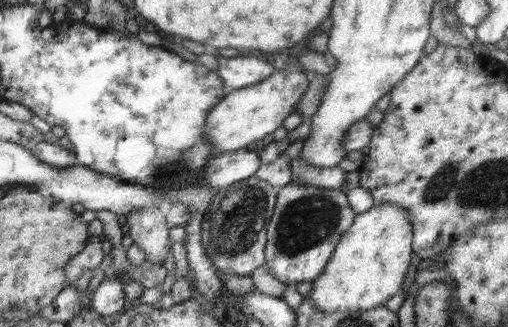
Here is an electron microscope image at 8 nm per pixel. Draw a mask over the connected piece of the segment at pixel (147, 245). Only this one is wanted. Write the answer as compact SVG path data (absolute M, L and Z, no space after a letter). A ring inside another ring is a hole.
M159 207L134 209L123 220L128 223L128 233L138 247L145 251L146 262L162 263L170 242L170 226Z

